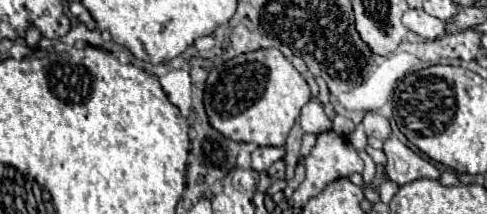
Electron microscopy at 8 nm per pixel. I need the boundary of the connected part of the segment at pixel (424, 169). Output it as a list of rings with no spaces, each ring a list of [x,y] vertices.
[[[390,136],[384,142],[384,154],[388,156],[386,174],[398,186],[404,186],[408,182],[414,182],[418,178],[438,180],[438,176],[440,176],[440,172],[432,166],[432,162],[420,158],[416,152],[412,152],[398,138],[392,138]]]

